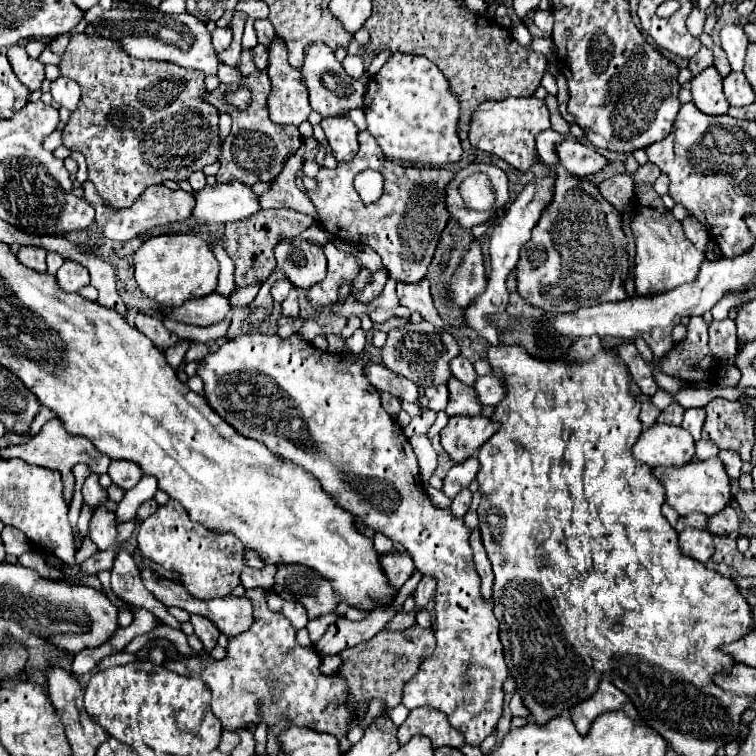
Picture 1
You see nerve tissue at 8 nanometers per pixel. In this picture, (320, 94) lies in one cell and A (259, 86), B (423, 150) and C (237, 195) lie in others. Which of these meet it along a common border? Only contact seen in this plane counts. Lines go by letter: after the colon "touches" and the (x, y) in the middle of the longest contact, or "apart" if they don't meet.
A: apart
B: touches (364, 92)
C: apart

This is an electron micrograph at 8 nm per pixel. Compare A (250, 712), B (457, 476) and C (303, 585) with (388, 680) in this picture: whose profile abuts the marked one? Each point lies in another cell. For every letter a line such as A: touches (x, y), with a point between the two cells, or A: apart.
A: touches (348, 692)
B: apart
C: apart

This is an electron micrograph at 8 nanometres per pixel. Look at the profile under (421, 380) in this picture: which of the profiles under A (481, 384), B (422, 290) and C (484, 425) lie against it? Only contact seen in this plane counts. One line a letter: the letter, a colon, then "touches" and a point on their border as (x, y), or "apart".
A: apart
B: touches (432, 324)
C: apart

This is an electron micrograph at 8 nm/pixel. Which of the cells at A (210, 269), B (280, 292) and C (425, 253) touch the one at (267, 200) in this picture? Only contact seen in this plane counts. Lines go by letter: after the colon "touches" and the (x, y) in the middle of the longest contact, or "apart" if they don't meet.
A: apart
B: apart
C: touches (312, 205)

